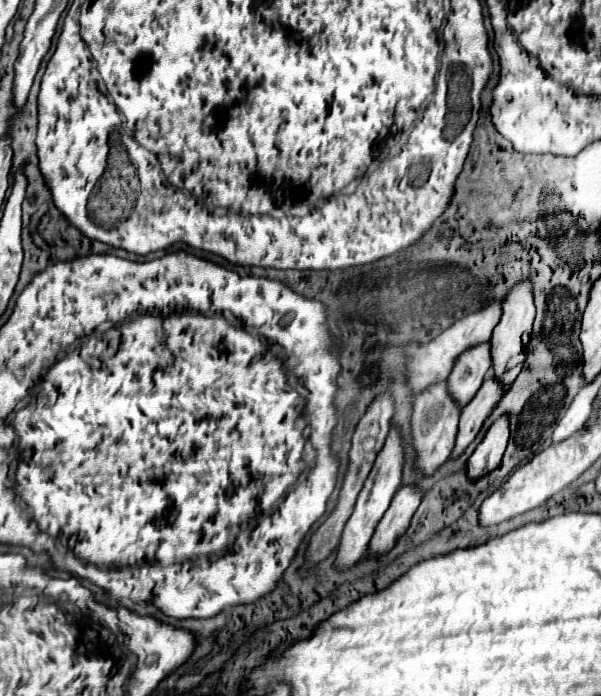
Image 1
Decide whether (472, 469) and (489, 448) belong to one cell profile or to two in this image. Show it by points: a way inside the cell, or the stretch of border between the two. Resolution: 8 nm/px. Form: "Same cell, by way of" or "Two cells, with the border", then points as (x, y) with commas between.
Same cell, by way of (479, 457)

